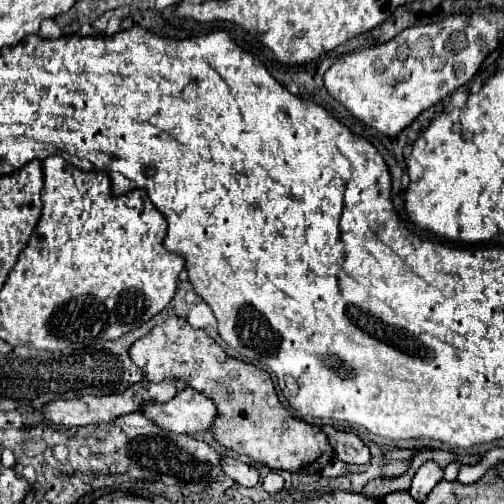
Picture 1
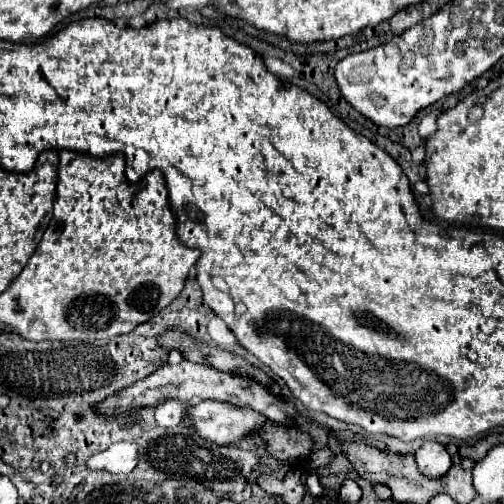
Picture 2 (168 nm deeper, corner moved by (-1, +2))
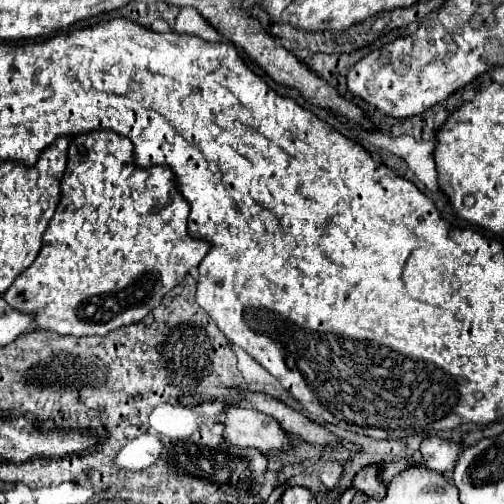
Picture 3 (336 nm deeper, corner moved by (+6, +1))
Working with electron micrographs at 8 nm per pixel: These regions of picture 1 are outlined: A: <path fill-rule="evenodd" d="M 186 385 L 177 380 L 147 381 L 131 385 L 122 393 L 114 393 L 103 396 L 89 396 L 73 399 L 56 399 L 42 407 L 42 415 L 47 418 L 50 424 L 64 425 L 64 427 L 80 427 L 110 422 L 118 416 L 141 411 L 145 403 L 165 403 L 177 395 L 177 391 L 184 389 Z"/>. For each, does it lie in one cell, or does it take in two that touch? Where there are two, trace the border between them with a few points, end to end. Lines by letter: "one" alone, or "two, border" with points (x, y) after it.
A: one

